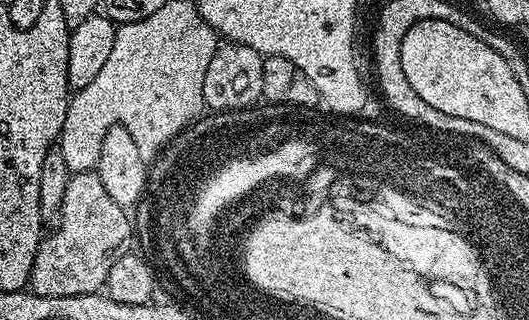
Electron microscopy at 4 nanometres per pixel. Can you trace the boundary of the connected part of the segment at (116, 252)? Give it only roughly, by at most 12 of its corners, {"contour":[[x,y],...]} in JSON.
{"contour":[[71,174],[31,292],[107,286],[133,248],[129,210],[100,174]]}

